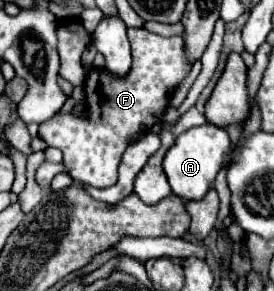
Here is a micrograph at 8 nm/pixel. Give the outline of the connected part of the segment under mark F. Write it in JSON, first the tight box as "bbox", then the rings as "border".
{"bbox":[39,28,191,188],"border":[[[129,28],[127,32],[129,32],[131,50],[133,50],[133,68],[131,68],[129,76],[117,80],[105,70],[91,70],[87,84],[85,84],[89,116],[75,118],[75,116],[67,116],[67,114],[55,114],[53,118],[39,124],[39,136],[49,146],[55,146],[63,152],[63,164],[71,172],[71,178],[77,182],[85,182],[89,186],[95,186],[95,188],[109,188],[117,182],[117,166],[119,166],[121,156],[125,152],[129,136],[137,134],[141,130],[149,130],[157,120],[163,118],[175,86],[191,72],[181,36],[163,38],[159,34],[151,34],[145,28]]]}

